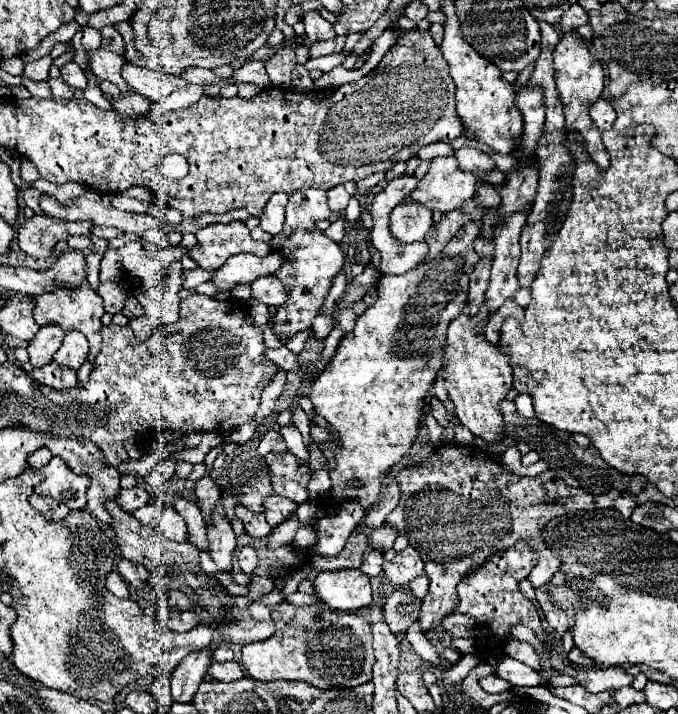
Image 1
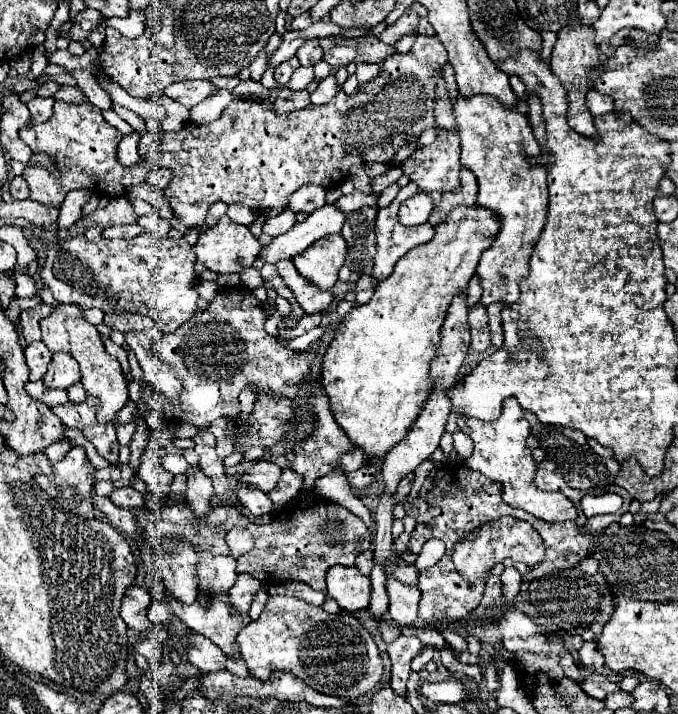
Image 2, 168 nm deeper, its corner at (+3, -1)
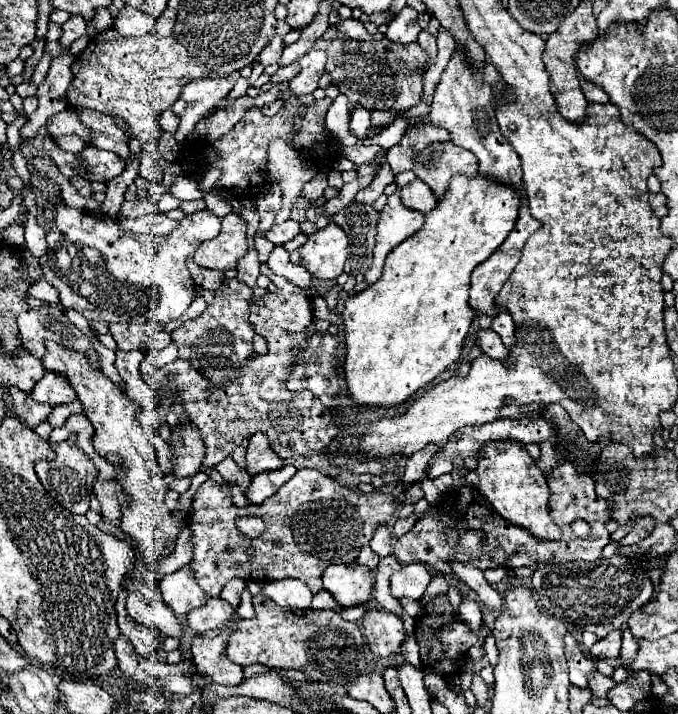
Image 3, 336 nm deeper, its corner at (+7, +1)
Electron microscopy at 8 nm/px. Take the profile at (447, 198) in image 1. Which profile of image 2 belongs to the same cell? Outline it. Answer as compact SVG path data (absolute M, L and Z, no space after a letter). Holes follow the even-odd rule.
M440 130L430 146L418 148L402 162L402 172L424 192L450 192L460 186L460 138Z

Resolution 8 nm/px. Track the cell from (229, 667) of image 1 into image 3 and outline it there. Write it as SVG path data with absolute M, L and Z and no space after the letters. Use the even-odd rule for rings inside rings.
M126 580L128 588L128 600L126 600L126 612L140 624L158 628L162 636L166 638L184 638L182 622L174 616L174 612L164 604L160 590L148 588L144 582Z

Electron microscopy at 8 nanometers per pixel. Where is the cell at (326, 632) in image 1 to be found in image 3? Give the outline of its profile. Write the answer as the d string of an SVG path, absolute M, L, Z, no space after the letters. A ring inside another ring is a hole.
M264 594L252 598L256 608L254 620L238 620L236 630L228 640L226 654L240 666L264 664L268 668L300 670L312 682L324 684L322 690L328 694L346 694L348 684L358 676L366 674L366 642L358 624L342 620L334 610L300 610L280 608L274 600Z

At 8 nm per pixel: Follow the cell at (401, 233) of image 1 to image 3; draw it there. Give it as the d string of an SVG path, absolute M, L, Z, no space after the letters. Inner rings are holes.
M422 180L404 186L400 192L400 200L406 208L412 208L422 214L428 214L436 208L436 198L432 196L432 190Z

